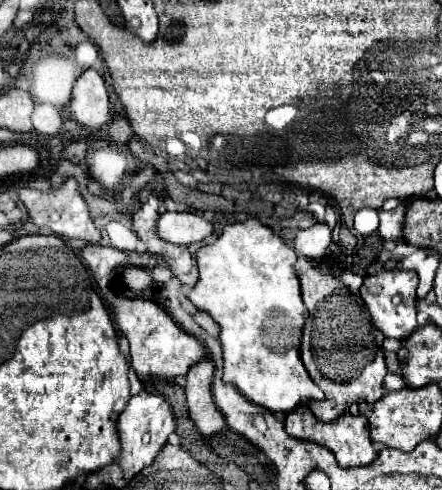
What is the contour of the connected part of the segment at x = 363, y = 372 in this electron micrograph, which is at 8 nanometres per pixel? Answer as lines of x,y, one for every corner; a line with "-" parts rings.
311,267
301,275
303,301
309,309
309,321
303,329
301,359
311,379
323,389
323,401
311,401
313,415
329,423
343,415
353,403
375,403
381,399
383,379
387,375
385,353
381,341
385,339
379,329
373,327
369,313
359,295
351,295
349,289
319,267

